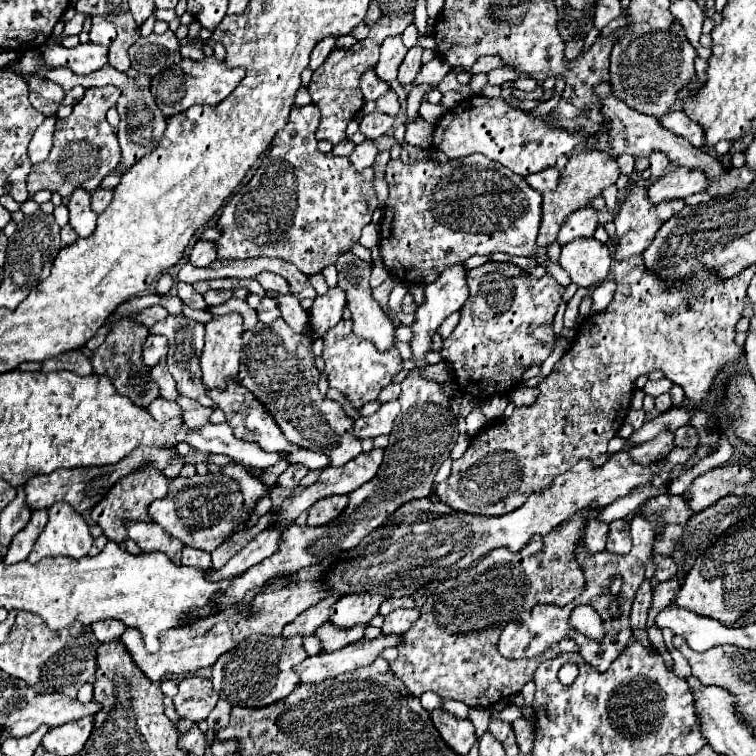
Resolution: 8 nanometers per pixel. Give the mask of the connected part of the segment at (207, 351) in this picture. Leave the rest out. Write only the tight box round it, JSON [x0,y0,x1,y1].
[200,312,242,390]

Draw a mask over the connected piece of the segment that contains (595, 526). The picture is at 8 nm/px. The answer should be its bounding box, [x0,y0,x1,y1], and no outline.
[580,520,608,552]

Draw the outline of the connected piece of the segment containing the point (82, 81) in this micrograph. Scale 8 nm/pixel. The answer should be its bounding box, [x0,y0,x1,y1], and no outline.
[14,50,166,172]

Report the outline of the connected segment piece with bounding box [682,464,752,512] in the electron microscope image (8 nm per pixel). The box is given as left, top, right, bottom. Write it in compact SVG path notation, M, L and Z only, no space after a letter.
M726 464L694 478L692 486L682 494L682 498L688 502L690 510L700 512L716 500L720 500L722 496L730 494L734 486L746 484L748 480L752 480L752 470L748 466Z

